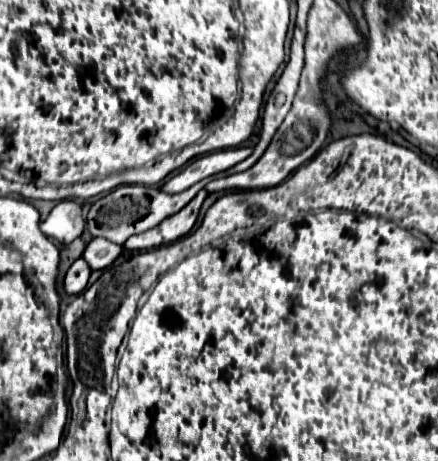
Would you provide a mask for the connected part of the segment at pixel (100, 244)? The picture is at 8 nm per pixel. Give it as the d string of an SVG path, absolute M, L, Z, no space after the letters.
M92 238L82 254L84 260L88 260L90 270L102 270L106 266L110 266L120 254L122 254L122 246L106 240L106 238Z

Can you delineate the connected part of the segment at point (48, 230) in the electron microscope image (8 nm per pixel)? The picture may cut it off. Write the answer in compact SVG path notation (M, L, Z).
M74 200L58 202L48 214L48 218L40 222L40 230L48 238L56 238L62 244L72 242L84 230L84 218L82 218L80 204L76 204Z

